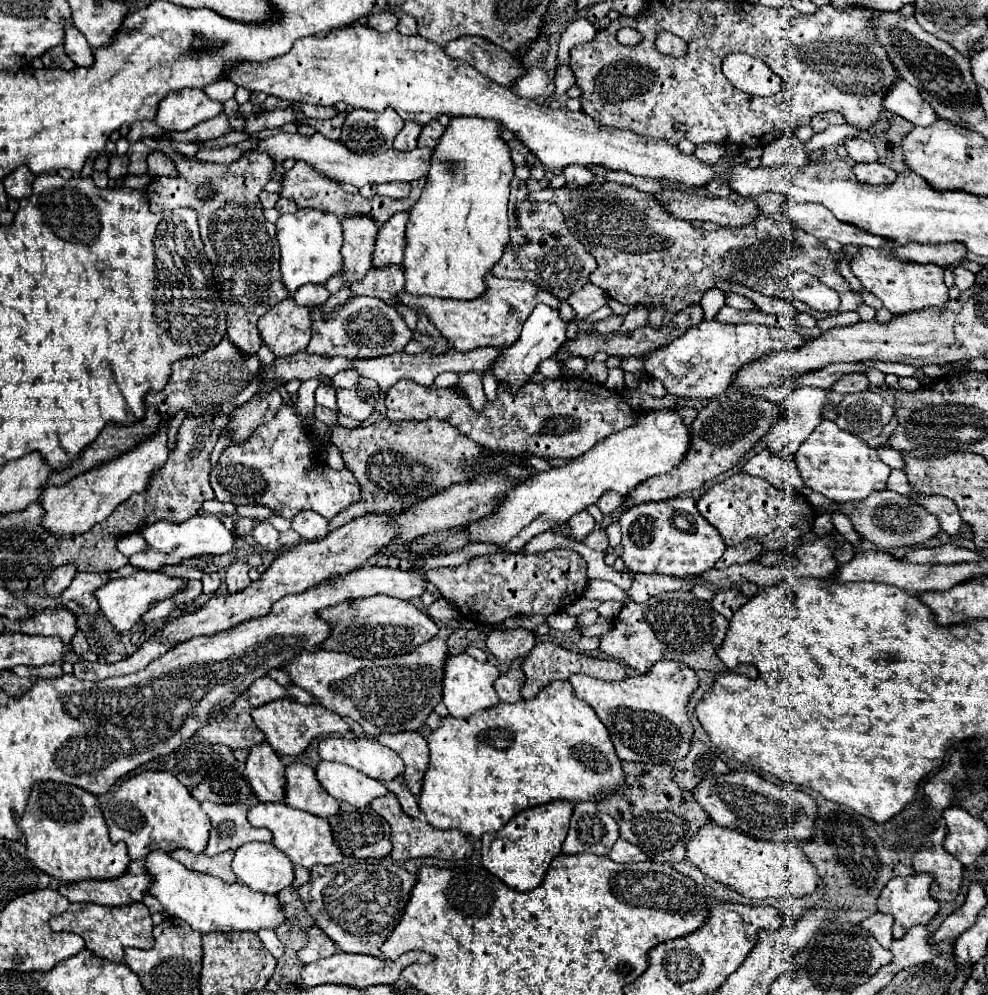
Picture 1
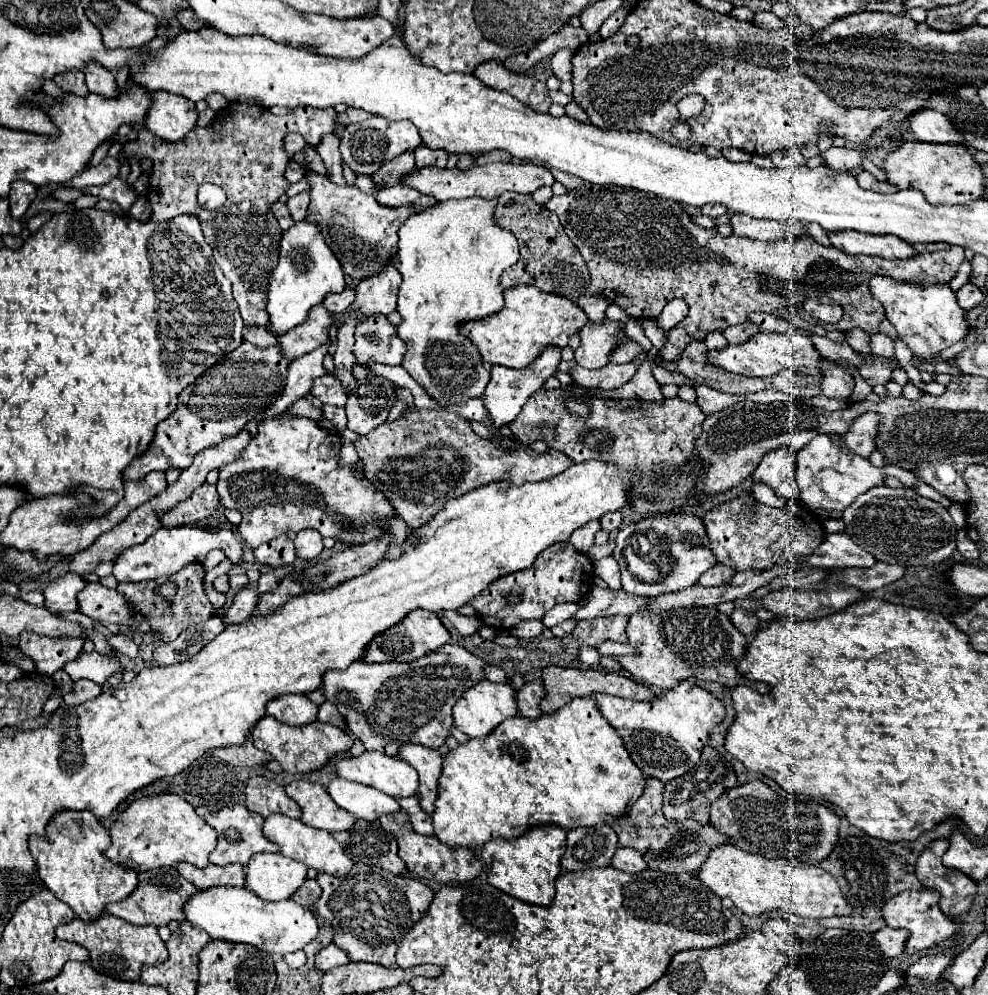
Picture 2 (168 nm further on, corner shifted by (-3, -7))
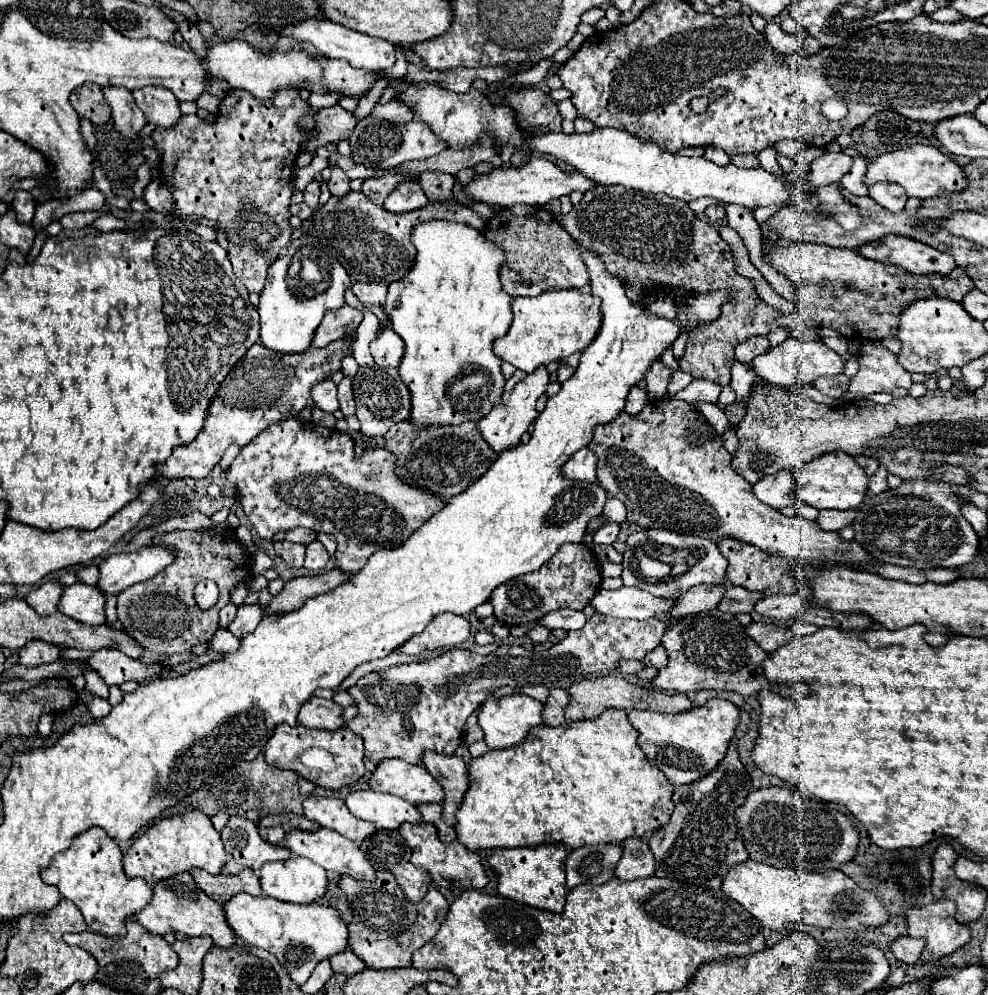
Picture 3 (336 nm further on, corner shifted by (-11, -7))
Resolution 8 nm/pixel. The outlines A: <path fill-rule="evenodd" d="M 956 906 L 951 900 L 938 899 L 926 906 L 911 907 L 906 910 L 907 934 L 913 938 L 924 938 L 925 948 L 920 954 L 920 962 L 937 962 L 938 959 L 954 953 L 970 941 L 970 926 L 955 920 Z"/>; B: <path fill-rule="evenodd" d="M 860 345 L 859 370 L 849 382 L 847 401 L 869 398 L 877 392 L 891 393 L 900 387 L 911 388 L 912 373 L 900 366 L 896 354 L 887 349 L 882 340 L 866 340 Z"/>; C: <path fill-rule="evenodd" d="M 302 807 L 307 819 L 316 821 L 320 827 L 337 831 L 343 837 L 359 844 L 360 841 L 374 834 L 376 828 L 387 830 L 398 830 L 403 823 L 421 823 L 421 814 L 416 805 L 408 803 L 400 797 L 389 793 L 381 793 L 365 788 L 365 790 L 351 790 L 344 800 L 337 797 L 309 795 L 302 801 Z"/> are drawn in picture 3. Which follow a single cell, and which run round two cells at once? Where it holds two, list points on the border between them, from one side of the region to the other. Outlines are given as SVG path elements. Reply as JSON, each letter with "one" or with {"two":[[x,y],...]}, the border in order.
{"A":"one","B":"one","C":{"two":[[344,800],[343,802],[346,807],[356,817],[363,818],[376,827]]}}

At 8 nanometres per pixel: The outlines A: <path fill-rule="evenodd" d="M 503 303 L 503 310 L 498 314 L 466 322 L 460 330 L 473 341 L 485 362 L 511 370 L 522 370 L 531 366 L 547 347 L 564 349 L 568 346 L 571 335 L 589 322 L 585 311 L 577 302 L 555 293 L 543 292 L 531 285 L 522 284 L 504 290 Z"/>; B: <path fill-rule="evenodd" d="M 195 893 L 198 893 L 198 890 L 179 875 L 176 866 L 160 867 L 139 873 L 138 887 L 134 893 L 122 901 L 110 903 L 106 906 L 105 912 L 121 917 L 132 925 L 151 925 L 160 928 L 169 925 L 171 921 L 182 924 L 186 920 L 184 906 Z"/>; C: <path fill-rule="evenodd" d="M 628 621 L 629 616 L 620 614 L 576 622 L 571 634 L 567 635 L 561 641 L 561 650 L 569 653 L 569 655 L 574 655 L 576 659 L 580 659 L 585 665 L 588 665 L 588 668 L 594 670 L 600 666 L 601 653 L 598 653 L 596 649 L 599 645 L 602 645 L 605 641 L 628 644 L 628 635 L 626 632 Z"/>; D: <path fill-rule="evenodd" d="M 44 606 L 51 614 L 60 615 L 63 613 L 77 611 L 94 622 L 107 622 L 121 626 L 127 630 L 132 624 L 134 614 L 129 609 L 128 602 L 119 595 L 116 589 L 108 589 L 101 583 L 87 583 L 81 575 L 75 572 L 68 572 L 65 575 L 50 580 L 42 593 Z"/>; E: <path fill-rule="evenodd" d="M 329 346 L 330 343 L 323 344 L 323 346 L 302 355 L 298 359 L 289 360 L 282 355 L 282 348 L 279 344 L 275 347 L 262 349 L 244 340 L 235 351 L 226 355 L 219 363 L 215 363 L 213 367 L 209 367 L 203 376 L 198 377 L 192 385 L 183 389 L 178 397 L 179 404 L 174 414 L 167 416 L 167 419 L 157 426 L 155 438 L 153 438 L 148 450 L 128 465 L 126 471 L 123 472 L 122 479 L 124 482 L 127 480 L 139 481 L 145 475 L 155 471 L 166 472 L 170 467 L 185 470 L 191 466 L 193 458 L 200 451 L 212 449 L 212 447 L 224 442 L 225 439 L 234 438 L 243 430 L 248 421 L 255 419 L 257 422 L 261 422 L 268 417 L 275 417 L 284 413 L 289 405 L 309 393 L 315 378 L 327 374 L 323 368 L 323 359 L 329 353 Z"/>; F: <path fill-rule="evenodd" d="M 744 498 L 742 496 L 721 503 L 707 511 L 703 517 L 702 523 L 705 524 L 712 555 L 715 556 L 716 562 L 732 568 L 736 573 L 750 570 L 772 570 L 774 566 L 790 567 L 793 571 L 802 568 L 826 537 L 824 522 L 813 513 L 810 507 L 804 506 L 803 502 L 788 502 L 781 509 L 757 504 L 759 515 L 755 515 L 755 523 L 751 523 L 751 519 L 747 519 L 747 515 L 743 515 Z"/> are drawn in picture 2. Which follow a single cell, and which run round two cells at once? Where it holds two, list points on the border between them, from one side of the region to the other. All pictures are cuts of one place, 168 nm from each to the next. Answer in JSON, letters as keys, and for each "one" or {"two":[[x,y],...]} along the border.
{"A":"one","B":"one","C":{"two":[[595,648],[583,645],[578,650],[580,658]]},"D":{"two":[[87,583],[77,594],[76,610]]},"E":{"two":[[292,360],[287,366],[282,393],[270,406],[254,418]]},"F":"one"}

